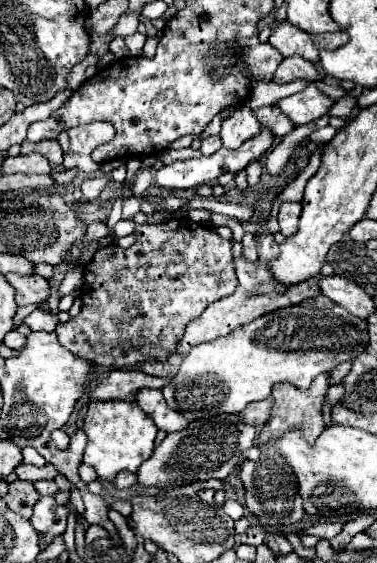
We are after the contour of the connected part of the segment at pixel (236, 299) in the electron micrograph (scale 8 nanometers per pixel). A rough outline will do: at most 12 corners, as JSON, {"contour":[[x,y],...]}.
{"contour":[[233,240],[235,294],[185,326],[175,354],[267,312],[319,296],[315,278],[279,288]]}

